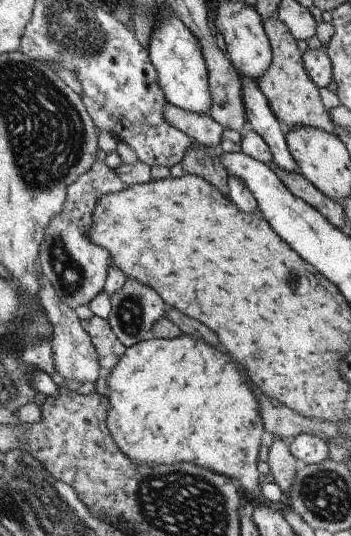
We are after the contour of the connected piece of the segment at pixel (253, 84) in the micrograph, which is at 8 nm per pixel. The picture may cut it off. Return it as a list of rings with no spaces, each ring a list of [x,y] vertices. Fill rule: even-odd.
[[[240,75],[241,97],[247,116],[249,129],[258,133],[272,153],[272,163],[284,173],[300,173],[298,163],[288,150],[285,129],[274,116],[264,93],[260,90],[259,81]]]

